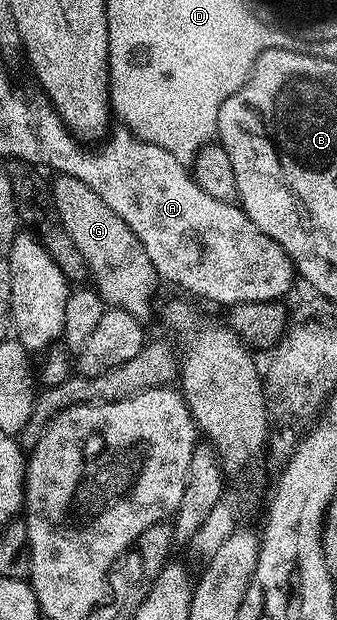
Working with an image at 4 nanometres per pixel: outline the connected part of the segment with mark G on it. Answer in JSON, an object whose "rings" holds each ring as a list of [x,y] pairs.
{"rings":[[[55,174],[49,185],[51,199],[61,216],[61,224],[65,224],[65,232],[69,232],[69,240],[73,240],[81,256],[85,256],[90,281],[95,281],[92,282],[94,290],[108,307],[147,320],[151,314],[151,301],[155,298],[157,275],[141,240],[133,236],[129,224],[125,224],[125,220],[89,188],[89,184],[81,184],[81,180],[68,174]]]}

